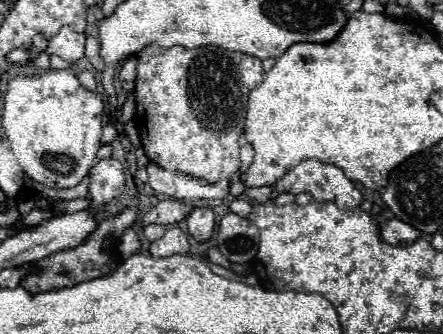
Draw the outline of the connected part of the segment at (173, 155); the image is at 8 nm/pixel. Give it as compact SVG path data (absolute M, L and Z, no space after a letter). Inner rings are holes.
M148 44L148 48L142 48L136 54L136 70L134 124L138 128L146 156L164 170L182 172L210 184L236 174L240 170L238 150L248 108L248 92L262 82L262 62L254 56L230 52L218 46L188 50L182 46L160 48L158 44Z

